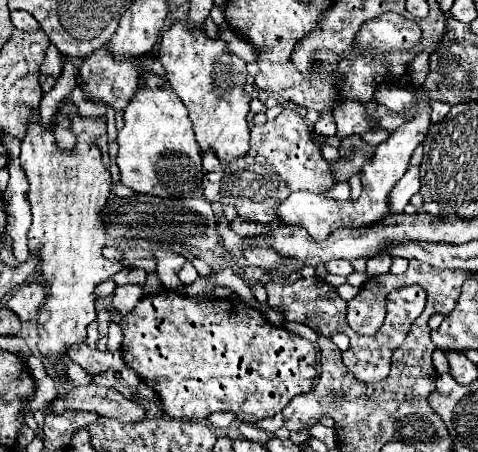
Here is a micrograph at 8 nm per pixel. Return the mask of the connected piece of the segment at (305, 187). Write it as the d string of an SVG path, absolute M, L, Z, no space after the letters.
M285 109L275 121L251 125L251 147L245 157L233 163L221 163L213 151L203 153L203 193L211 203L233 205L243 219L271 225L277 221L277 203L295 191L325 193L335 187L331 163L323 157L317 143L309 137L305 119Z

